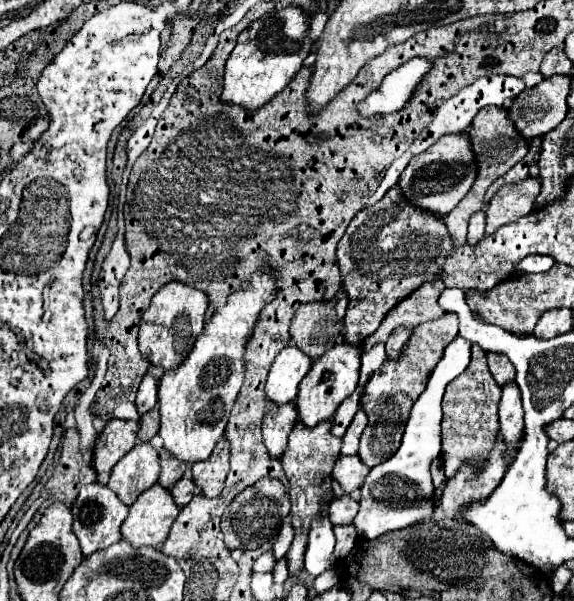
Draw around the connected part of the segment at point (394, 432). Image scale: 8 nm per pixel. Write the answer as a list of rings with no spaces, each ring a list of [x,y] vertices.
[[[451,312],[443,314],[439,320],[419,324],[413,330],[407,346],[403,348],[403,354],[397,360],[385,360],[383,366],[375,370],[375,374],[371,374],[361,396],[361,408],[369,418],[367,428],[363,430],[361,446],[357,454],[363,464],[373,468],[397,452],[397,448],[401,446],[403,430],[405,430],[413,402],[425,390],[431,370],[437,366],[439,358],[443,356],[445,346],[457,334],[459,334],[459,318],[455,318],[455,314]]]

